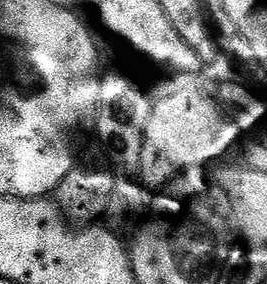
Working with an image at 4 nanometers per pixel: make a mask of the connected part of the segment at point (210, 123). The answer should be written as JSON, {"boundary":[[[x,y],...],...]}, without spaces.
{"boundary":[[[183,89],[174,95],[163,95],[154,103],[152,117],[148,117],[148,129],[144,129],[144,153],[140,153],[138,175],[143,187],[153,189],[173,184],[183,173],[209,168],[209,163],[222,159],[234,146],[239,146],[240,132],[233,118],[224,113],[223,108],[215,103],[209,94],[201,95],[198,91]]]}

